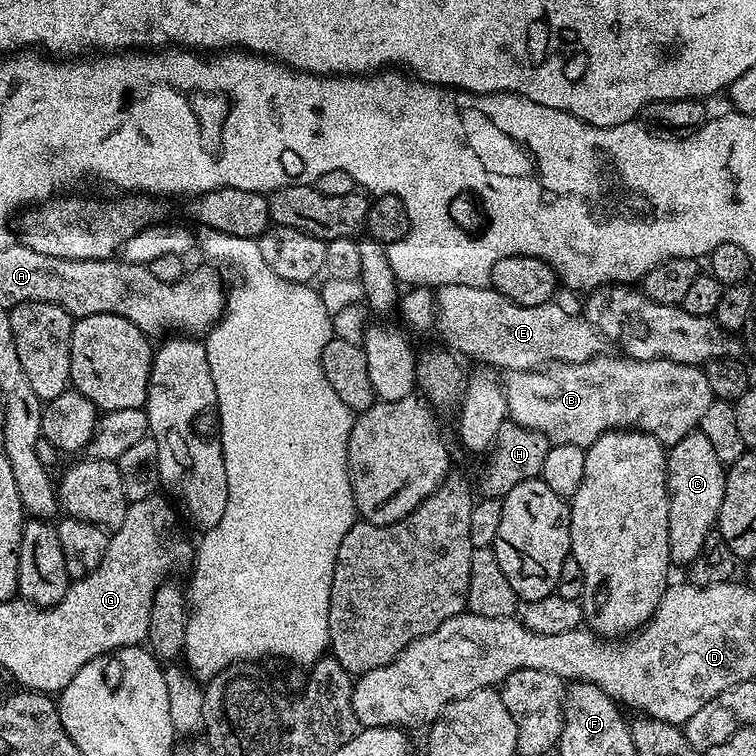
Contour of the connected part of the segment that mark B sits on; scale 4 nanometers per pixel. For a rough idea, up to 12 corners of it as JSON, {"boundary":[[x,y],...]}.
{"boundary":[[601,354],[508,372],[510,419],[585,450],[671,446],[714,399],[703,367]]}

